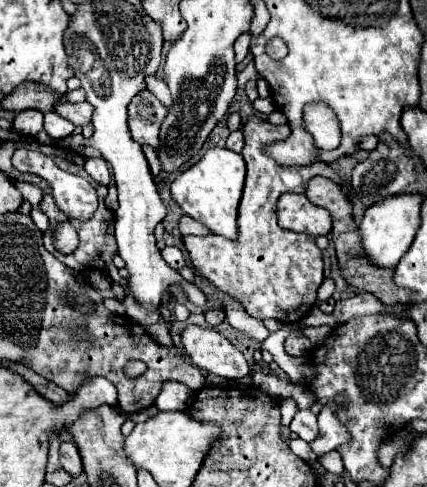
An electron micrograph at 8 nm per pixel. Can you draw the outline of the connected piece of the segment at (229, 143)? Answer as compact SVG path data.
M238 129L238 131L232 131L232 133L228 135L228 139L226 139L226 147L232 149L232 151L236 151L236 153L240 153L240 151L242 151L242 145L244 145L242 131L240 131L240 129Z

